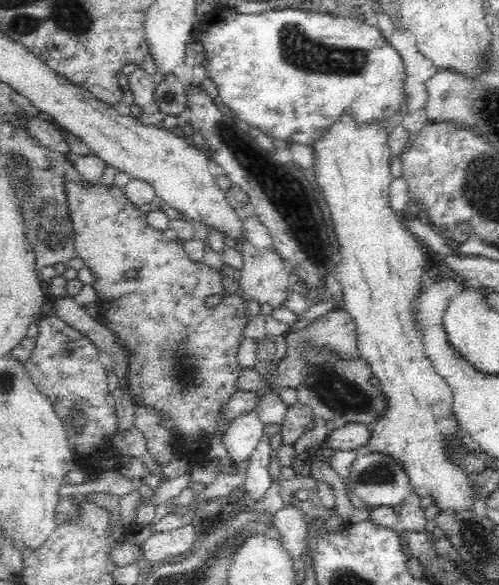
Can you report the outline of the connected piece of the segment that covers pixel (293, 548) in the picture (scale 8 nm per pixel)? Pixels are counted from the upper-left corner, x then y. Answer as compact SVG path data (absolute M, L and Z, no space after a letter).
M285 505L275 514L274 527L281 533L282 547L294 560L307 548L307 523L310 518L298 506Z

